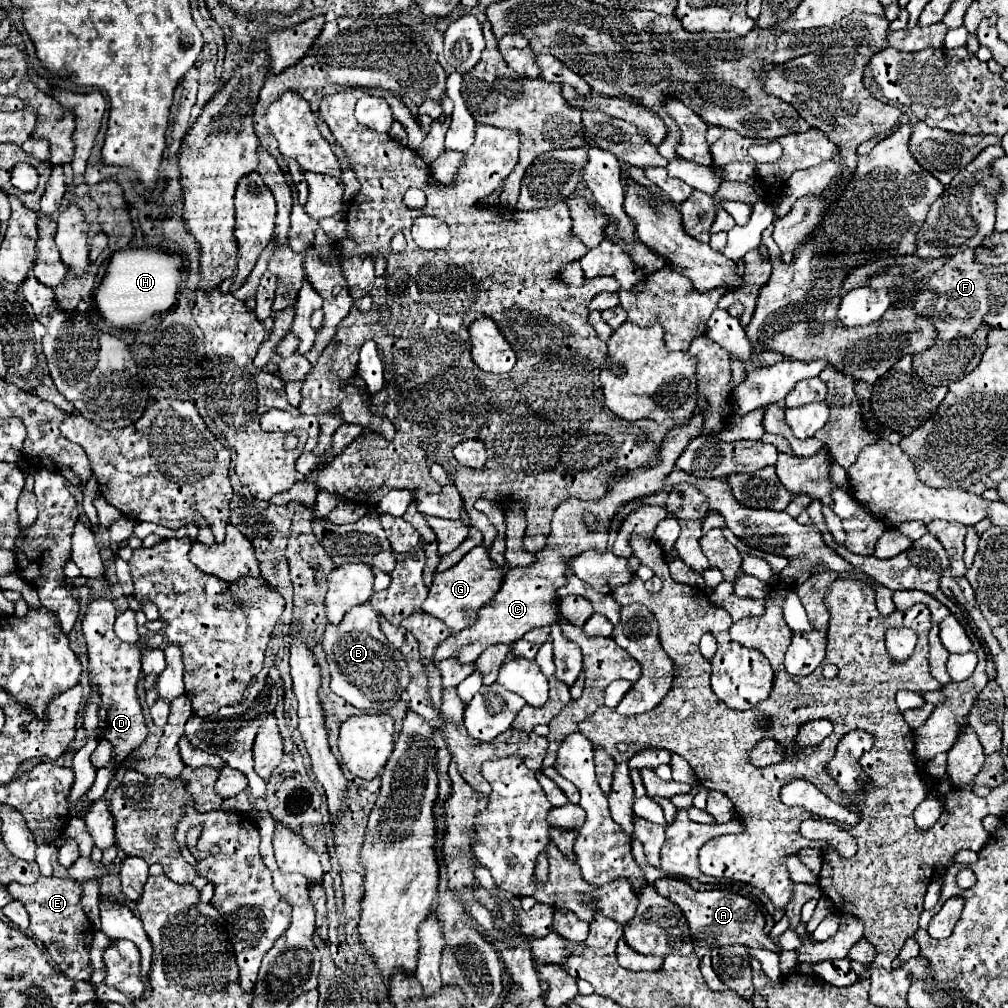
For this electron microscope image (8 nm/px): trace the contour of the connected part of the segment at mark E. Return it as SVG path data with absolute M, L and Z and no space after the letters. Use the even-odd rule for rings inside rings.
M40 876L32 886L6 886L6 890L20 900L30 914L30 932L36 940L44 944L54 966L70 980L90 980L92 962L90 962L90 946L94 940L94 928L90 930L88 918L80 906L82 898L82 882L74 882L72 878L44 878Z

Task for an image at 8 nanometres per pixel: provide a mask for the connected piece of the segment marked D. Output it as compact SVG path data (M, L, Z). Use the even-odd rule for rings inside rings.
M100 598L88 606L88 612L82 620L82 628L88 646L90 686L100 696L98 740L108 740L112 744L112 756L114 756L112 762L122 764L140 744L146 742L148 728L146 728L146 718L136 688L140 680L140 650L132 644L122 642L114 634L114 622L116 622L114 602Z

